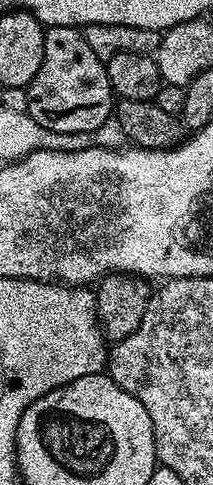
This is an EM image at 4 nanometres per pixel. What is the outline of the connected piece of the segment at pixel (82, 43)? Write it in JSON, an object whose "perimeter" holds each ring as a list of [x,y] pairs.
{"perimeter":[[[56,26],[45,29],[44,62],[36,70],[29,88],[25,89],[26,104],[24,111],[44,130],[76,134],[95,132],[111,119],[116,108],[116,95],[110,85],[107,65],[88,46],[85,35],[79,29]]]}

